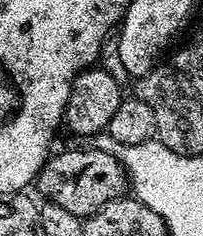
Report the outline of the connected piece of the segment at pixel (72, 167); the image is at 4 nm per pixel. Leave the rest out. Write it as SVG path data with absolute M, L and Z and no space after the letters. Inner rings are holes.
M89 145L86 151L61 151L50 154L36 177L35 188L42 200L63 205L70 213L82 217L95 214L100 207L122 198L127 191L127 172L111 153Z

